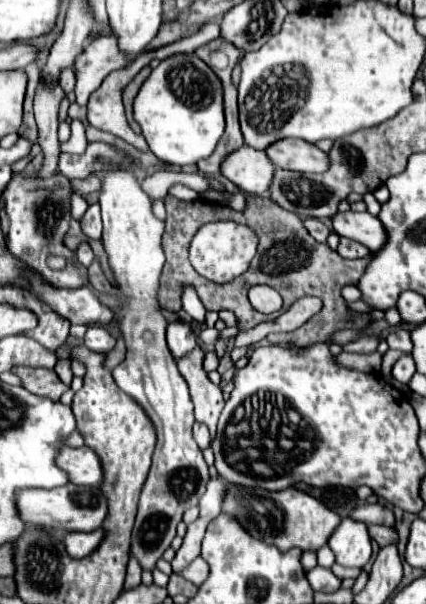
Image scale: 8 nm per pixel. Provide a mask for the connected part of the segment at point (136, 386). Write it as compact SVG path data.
M103 160L101 170L105 174L101 178L101 190L99 190L99 206L101 206L101 214L103 214L103 244L109 254L111 270L119 282L119 292L127 298L125 306L121 306L117 310L119 328L121 328L125 344L127 344L127 356L119 366L113 368L113 378L125 394L129 394L133 400L137 400L143 406L143 410L147 412L147 416L151 418L151 422L155 424L155 430L157 430L157 448L153 452L153 466L151 466L151 472L149 472L147 482L141 492L139 512L137 512L133 536L131 536L131 554L139 560L141 568L153 570L155 562L163 556L163 552L169 548L171 540L175 538L175 528L181 522L183 512L191 506L197 506L199 498L203 496L205 484L209 480L209 470L207 470L207 462L201 454L201 448L195 444L193 434L191 434L191 428L195 422L193 404L191 404L191 398L187 392L187 382L179 374L175 358L171 356L171 352L167 348L167 342L165 342L167 320L161 316L159 302L157 302L159 274L165 264L165 254L161 248L161 236L163 236L165 224L153 214L153 210L151 210L153 200L147 196L147 192L143 192L141 182L137 180L137 176L129 168L125 168L123 164L119 164L115 160Z

